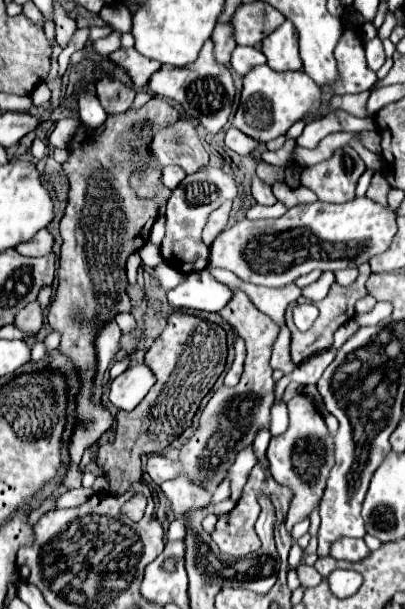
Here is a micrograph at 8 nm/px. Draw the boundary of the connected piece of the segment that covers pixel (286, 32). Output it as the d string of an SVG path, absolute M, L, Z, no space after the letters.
M283 21L269 37L261 41L261 51L267 57L267 65L275 71L301 69L297 31L291 21Z

